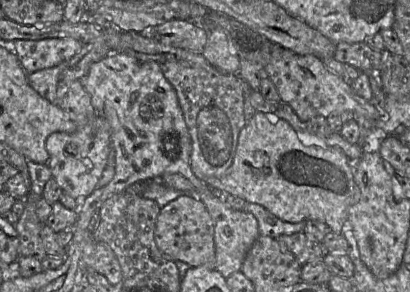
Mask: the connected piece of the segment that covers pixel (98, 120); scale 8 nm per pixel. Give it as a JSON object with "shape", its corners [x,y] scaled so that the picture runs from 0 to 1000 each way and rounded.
{"shape":[[[234,390],[210,425],[193,428],[180,455],[134,452],[115,469],[110,497],[122,534],[115,565],[127,586],[127,606],[188,692],[237,644],[273,507],[271,459],[263,411]]]}

